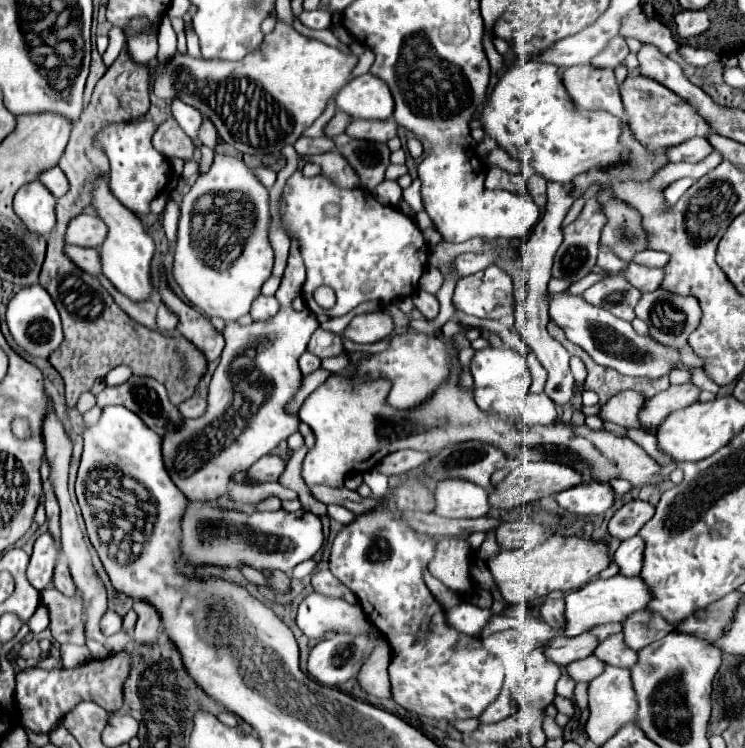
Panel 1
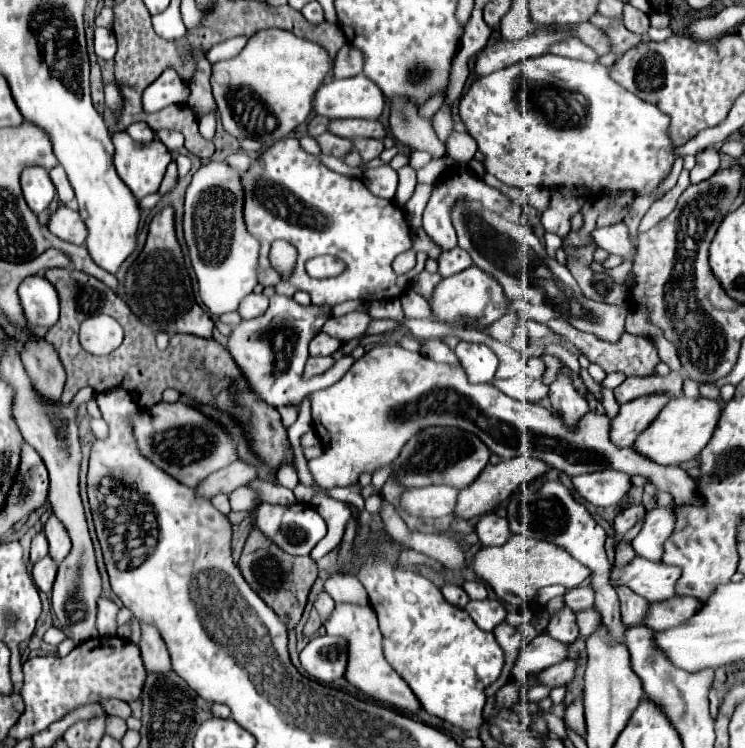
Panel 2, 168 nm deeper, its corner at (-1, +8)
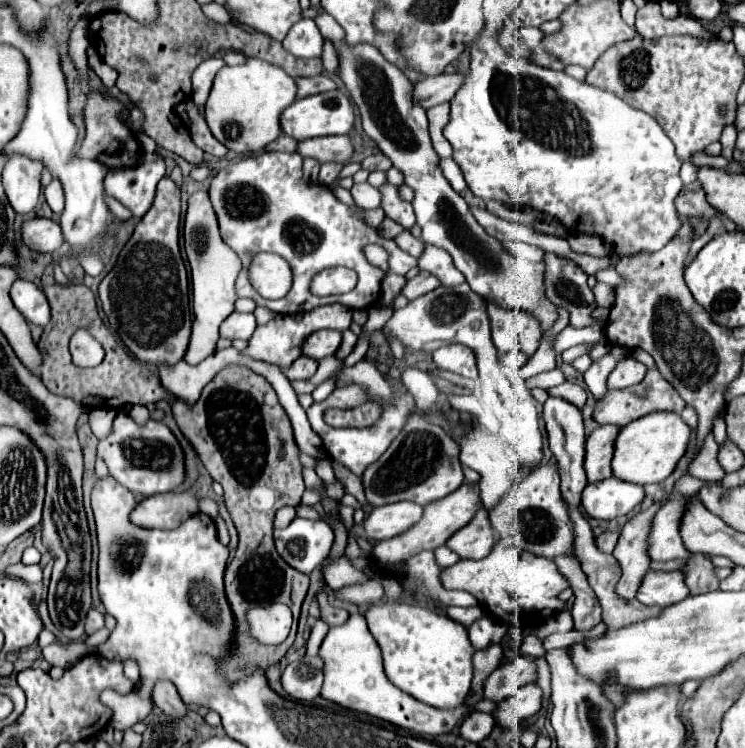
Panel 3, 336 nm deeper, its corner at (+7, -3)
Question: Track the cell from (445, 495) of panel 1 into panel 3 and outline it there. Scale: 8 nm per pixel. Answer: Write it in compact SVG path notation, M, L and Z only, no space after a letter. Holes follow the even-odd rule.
M399 501L383 507L375 507L365 519L367 537L381 541L391 539L411 529L423 517L423 507L413 501Z

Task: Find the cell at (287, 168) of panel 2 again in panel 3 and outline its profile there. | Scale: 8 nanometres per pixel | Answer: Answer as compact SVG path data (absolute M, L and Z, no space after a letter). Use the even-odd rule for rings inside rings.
M267 151L267 153L259 153L257 157L247 157L241 159L237 163L227 165L225 169L221 169L213 179L211 179L211 203L213 209L217 211L219 217L219 227L221 227L221 237L225 239L225 243L241 257L243 261L243 269L237 277L237 295L239 297L249 297L253 299L257 305L265 305L275 313L283 313L283 315L293 315L295 309L303 309L303 311L311 311L315 307L321 305L331 305L331 303L341 303L349 309L369 309L379 301L381 295L381 283L385 279L387 273L395 273L395 275L407 275L409 269L417 267L417 259L407 255L405 251L401 251L397 247L395 241L385 239L377 233L375 227L371 227L369 223L365 223L361 219L361 207L357 205L345 205L341 203L333 191L327 185L321 183L305 183L303 181L303 157L299 153L281 153L281 151ZM369 243L379 243L389 251L389 269L381 271L377 267L373 267L371 263L365 263L365 255L363 255L363 247ZM261 251L271 251L281 255L283 259L289 261L291 269L293 269L293 287L291 291L279 299L279 301L269 301L263 299L251 285L249 281L249 267L251 261L257 253ZM325 267L349 267L359 275L357 287L345 295L333 295L333 297L315 297L309 293L309 283L311 277L315 273L319 273Z

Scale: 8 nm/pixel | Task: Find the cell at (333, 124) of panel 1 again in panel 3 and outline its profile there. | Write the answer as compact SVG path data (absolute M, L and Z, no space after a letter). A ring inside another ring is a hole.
M281 135L279 139L275 139L275 141L269 145L269 149L277 149L277 151L295 151L297 145L299 145L297 139L291 139L291 137L287 137L287 135Z

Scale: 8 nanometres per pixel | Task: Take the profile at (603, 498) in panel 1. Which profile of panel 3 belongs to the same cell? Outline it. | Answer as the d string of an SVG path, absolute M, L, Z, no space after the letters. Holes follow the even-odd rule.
M617 477L587 483L581 497L585 513L589 517L605 521L627 515L641 501L643 501L643 487L635 483L625 483Z

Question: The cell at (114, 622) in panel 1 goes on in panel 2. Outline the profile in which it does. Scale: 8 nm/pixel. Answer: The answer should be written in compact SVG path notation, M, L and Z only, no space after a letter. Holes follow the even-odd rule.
M107 598L97 600L97 630L101 636L115 636L117 612L119 612L119 608L111 600L107 600Z

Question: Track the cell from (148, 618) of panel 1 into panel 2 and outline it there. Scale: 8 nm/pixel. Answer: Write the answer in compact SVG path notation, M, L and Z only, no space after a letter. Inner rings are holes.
M141 624L141 630L143 630L143 640L141 640L139 648L141 648L141 658L143 658L145 668L149 672L157 672L157 674L173 672L169 652L167 652L159 632L147 624Z

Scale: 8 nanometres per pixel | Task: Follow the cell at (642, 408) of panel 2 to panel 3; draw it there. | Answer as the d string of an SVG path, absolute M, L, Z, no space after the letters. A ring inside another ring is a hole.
M601 425L587 437L585 471L589 481L609 479L613 475L611 459L613 459L615 439L619 431L621 431L619 425Z

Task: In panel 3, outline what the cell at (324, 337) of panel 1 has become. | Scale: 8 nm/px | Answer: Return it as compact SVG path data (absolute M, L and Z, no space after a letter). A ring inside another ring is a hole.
M301 355L293 367L289 367L289 371L285 371L285 375L289 377L289 381L295 381L295 379L309 379L311 375L315 375L319 367L319 361L307 357L307 355Z

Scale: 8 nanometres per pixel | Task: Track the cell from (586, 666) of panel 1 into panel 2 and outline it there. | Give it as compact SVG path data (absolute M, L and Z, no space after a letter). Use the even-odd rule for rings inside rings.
M563 660L563 662L555 664L555 666L545 668L541 674L537 674L537 682L543 684L543 686L549 686L549 688L565 686L565 684L569 684L573 680L575 666L577 666L577 660Z

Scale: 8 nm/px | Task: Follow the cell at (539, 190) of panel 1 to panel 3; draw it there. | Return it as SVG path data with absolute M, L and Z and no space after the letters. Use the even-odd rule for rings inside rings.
M547 253L545 263L545 287L553 303L569 311L573 327L593 325L589 315L597 307L597 301L593 289L587 285L587 273L575 261L555 253Z

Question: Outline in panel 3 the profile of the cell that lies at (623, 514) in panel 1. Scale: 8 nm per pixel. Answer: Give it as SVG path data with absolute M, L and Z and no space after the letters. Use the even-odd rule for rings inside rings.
M605 531L595 541L597 541L597 547L603 553L611 553L615 549L615 545L617 545L617 539L619 539L619 533L617 531Z

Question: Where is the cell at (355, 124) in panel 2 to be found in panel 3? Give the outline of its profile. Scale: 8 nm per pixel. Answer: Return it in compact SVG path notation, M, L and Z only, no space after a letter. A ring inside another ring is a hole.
M339 135L339 137L313 137L313 139L305 139L299 143L297 153L301 153L303 157L313 157L319 163L327 163L327 161L339 161L339 163L347 163L353 155L355 147L351 143L351 139L347 135Z

